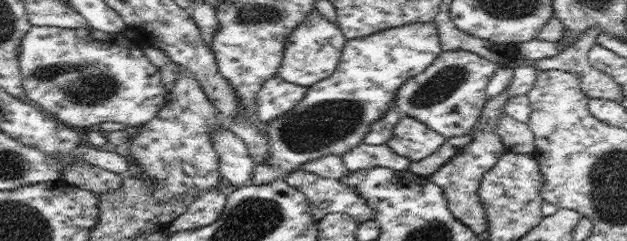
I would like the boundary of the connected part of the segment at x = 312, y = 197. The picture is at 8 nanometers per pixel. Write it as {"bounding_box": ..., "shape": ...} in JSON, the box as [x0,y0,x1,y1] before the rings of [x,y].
{"bounding_box":[286,169,375,224],"shape":[[[297,169],[286,175],[286,181],[295,188],[298,188],[310,202],[310,211],[313,218],[318,221],[329,213],[343,213],[352,217],[357,224],[367,222],[375,218],[375,210],[368,205],[368,202],[352,186],[343,184],[340,179],[323,178],[313,172]]]}

